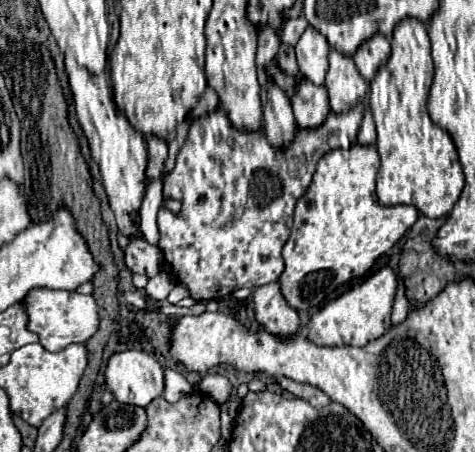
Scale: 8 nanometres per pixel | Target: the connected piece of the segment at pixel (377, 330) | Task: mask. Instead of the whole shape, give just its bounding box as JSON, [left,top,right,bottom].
[307,268,397,346]

